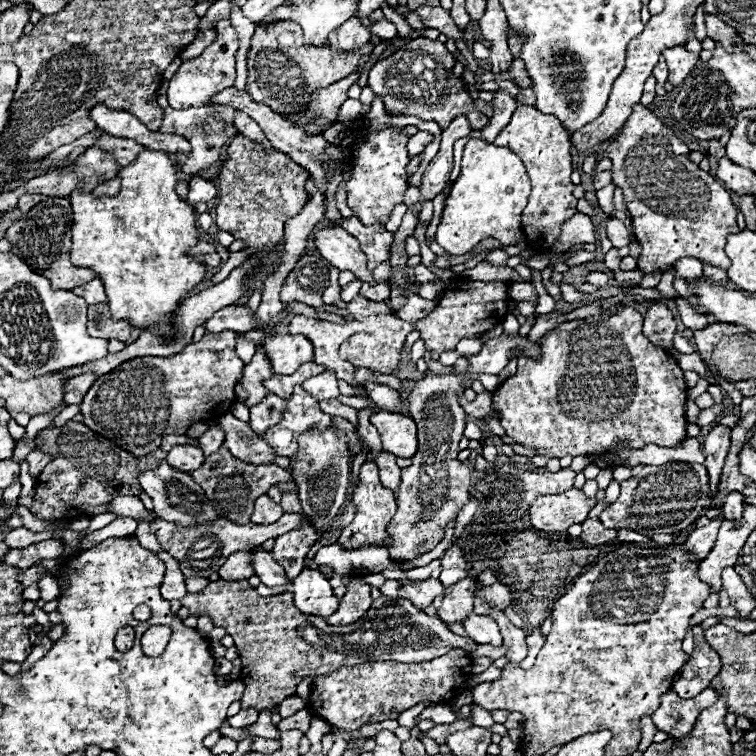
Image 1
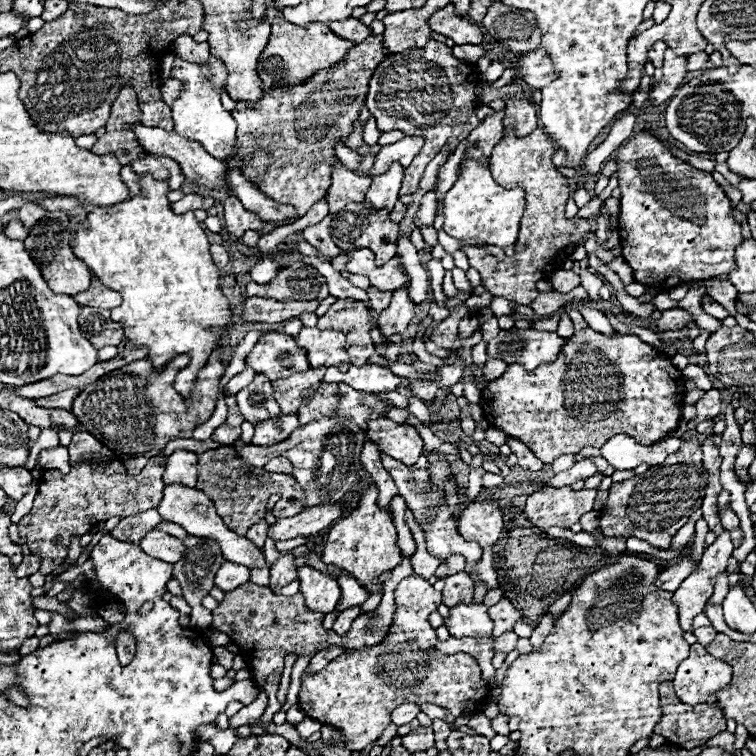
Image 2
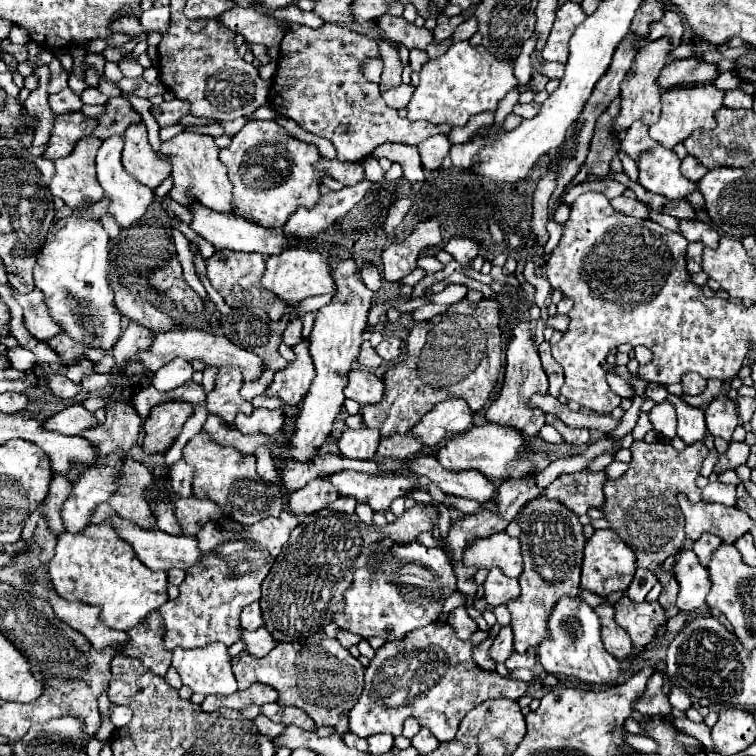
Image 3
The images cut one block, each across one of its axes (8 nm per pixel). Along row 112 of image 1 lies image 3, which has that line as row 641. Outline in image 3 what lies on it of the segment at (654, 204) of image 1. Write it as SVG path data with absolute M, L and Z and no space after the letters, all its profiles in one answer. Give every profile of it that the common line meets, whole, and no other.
M626 596L618 600L616 608L616 622L622 626L636 648L648 646L662 624L666 624L664 608L658 602L630 602Z

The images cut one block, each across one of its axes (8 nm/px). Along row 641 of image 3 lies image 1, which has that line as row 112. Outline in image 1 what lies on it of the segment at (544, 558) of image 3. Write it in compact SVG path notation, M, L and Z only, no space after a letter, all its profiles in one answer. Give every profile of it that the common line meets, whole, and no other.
M520 104L516 108L516 112L512 114L510 124L496 136L494 144L510 148L514 154L518 154L528 170L528 176L532 180L532 194L528 200L528 206L522 212L522 228L526 232L526 242L532 248L540 248L540 252L546 252L544 248L550 248L554 244L554 240L560 236L560 226L576 214L576 198L572 196L574 184L570 182L570 174L572 174L572 162L570 162L570 138L568 138L568 130L560 124L558 118L550 116L550 114L542 114L538 112L534 106L524 106Z

